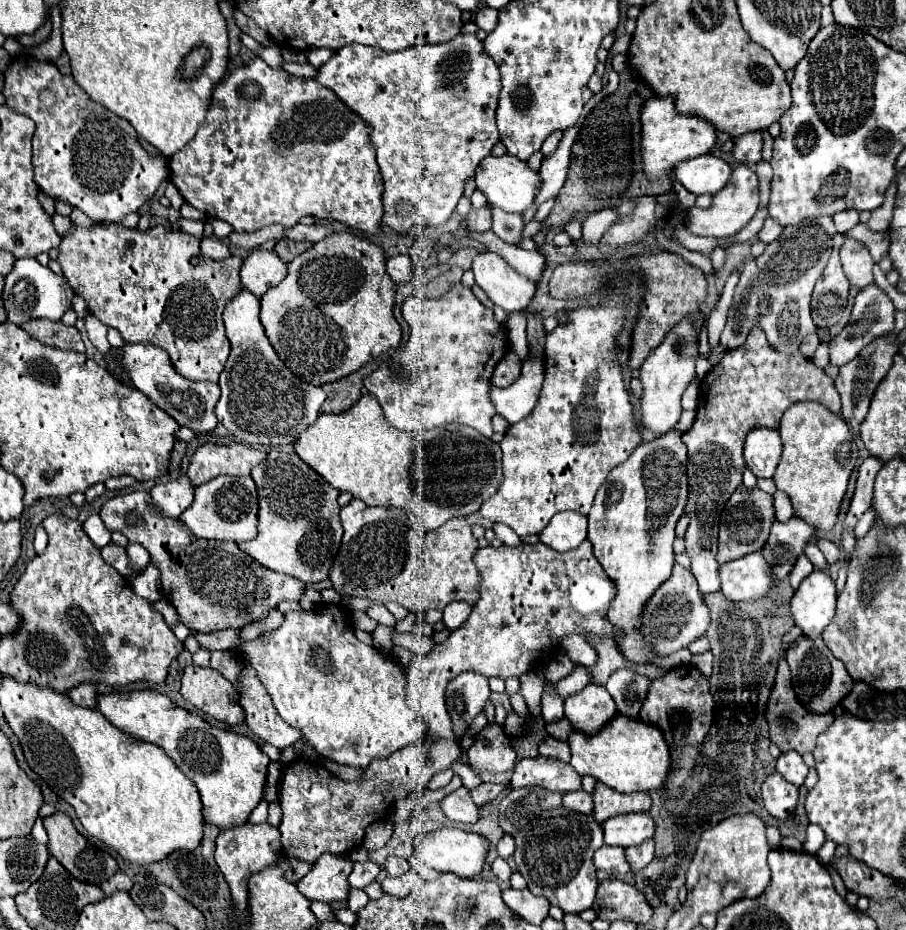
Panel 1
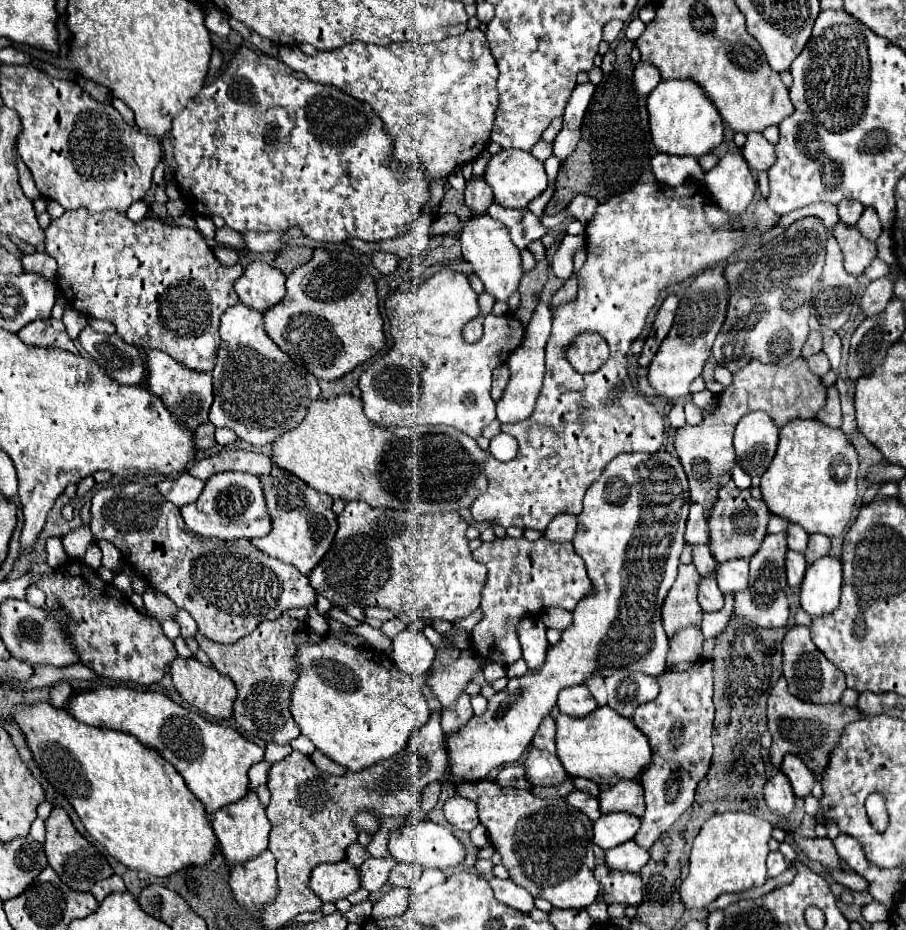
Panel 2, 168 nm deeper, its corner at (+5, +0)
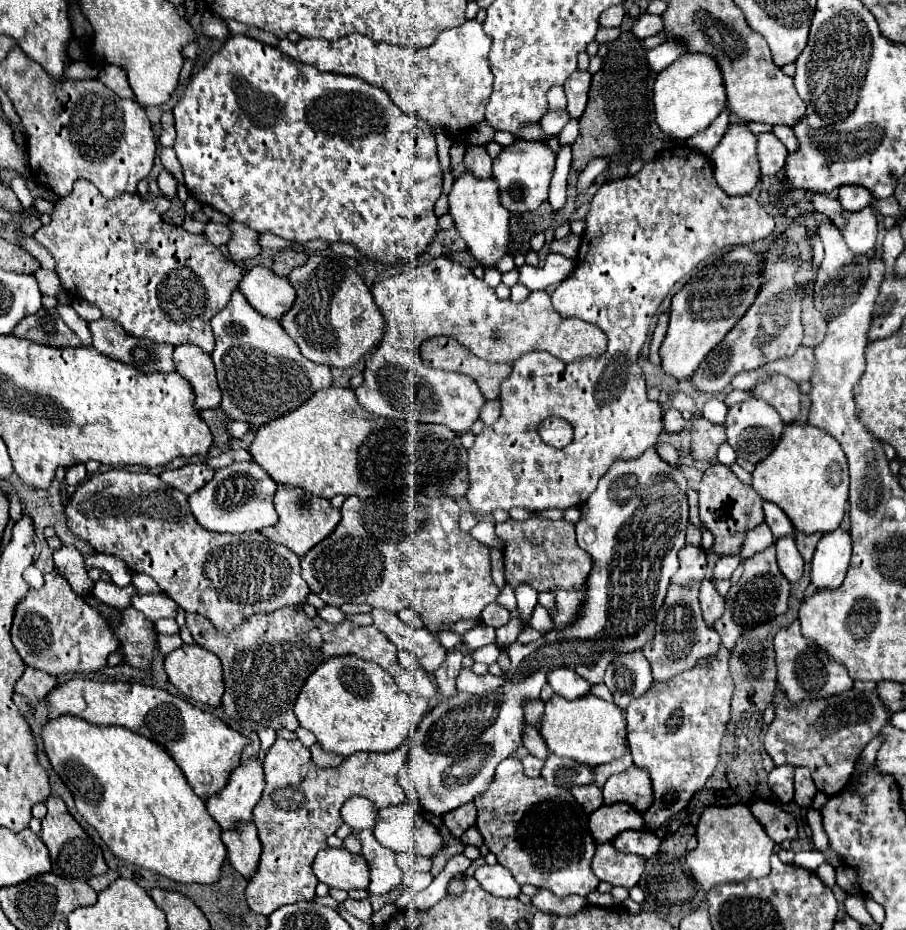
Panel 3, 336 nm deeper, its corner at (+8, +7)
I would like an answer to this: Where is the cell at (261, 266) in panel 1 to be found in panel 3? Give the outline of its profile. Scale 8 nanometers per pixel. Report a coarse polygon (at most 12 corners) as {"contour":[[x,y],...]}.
{"contour":[[264,266],[240,282],[254,310],[280,320],[296,300],[288,278]]}

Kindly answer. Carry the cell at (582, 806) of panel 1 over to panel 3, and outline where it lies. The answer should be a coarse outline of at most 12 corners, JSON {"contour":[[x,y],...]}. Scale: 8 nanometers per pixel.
{"contour":[[596,784],[576,786],[572,794],[588,814],[600,808]]}

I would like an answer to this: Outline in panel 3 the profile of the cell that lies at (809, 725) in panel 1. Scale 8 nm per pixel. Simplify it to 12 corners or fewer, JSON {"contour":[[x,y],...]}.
{"contour":[[778,688],[764,746],[838,794],[890,710],[848,690],[792,704]]}

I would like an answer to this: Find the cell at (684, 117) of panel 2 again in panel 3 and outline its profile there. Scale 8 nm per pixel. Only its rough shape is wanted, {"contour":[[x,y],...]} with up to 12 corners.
{"contour":[[684,54],[654,84],[670,138],[706,130],[726,106],[718,62]]}

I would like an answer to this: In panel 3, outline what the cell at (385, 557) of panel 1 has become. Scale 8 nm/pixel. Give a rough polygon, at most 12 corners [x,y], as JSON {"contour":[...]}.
{"contour":[[452,496],[346,498],[302,558],[326,604],[432,632],[496,600]]}

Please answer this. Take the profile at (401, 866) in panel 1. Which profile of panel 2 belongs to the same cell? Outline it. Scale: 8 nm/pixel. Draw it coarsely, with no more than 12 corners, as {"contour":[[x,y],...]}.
{"contour":[[397,863],[389,883],[409,887],[419,877],[419,867]]}

